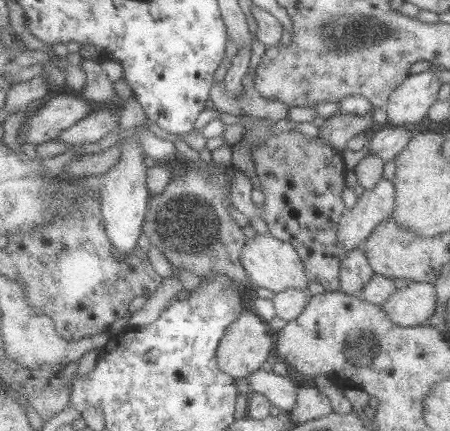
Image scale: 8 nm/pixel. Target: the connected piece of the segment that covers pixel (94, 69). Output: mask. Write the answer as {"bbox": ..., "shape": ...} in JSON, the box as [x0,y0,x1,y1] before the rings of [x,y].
{"bbox":[81,59,120,107],"shape":[[[96,59],[82,60],[81,68],[88,74],[88,84],[82,91],[84,98],[98,107],[120,103],[114,93],[114,82],[104,72],[102,64]]]}

